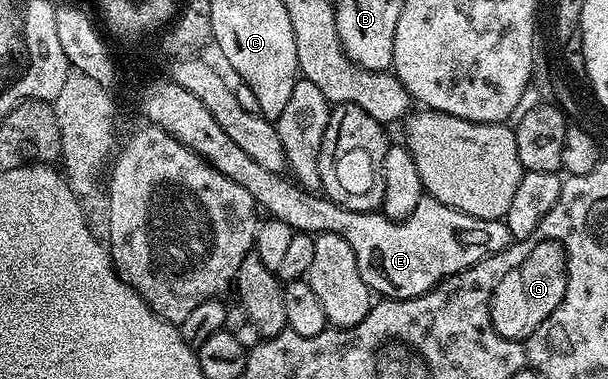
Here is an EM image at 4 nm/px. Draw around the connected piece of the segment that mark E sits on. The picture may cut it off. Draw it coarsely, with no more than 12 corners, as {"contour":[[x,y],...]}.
{"contour":[[423,197],[369,219],[370,292],[426,295],[511,242],[502,220]]}

